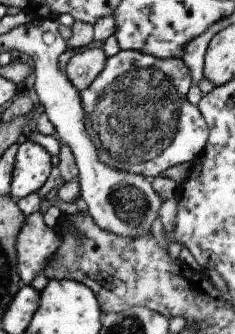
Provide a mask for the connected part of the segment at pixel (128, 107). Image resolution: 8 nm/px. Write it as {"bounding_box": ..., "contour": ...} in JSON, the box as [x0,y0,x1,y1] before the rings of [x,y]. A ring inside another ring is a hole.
{"bounding_box":[79,50,209,180],"contour":[[[119,50],[114,56],[107,57],[104,70],[95,81],[87,89],[79,91],[85,125],[100,162],[114,170],[132,172],[152,180],[164,170],[196,158],[206,146],[209,126],[200,109],[186,99],[192,85],[190,69],[182,58],[161,59],[133,50]]]}

